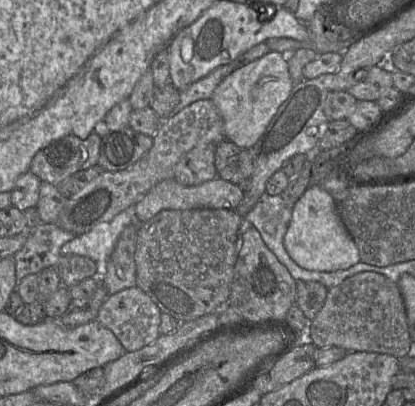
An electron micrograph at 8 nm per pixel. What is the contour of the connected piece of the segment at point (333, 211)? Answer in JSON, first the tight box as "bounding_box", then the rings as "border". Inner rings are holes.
{"bounding_box":[283,185,360,272],"border":[[[310,185],[293,206],[283,243],[291,259],[309,271],[335,272],[360,262],[359,250],[339,216],[334,198],[320,185]]]}

